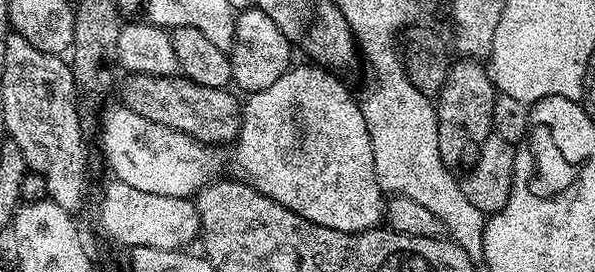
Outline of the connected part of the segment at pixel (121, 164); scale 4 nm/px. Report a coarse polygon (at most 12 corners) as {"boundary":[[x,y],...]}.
{"boundary":[[122,103],[99,141],[114,180],[190,198],[220,176],[212,146]]}

